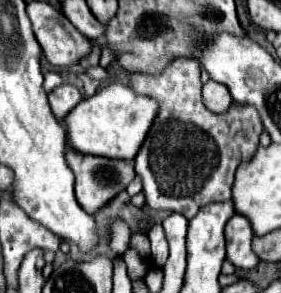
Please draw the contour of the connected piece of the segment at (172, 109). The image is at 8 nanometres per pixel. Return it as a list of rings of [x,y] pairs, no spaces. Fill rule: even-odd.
[[[174,58],[160,76],[130,74],[130,86],[160,104],[158,118],[134,158],[136,174],[144,182],[146,204],[178,212],[188,220],[202,204],[230,200],[234,172],[256,152],[258,136],[264,130],[258,110],[250,104],[232,102],[222,114],[210,112],[202,102],[200,70],[198,60]]]

